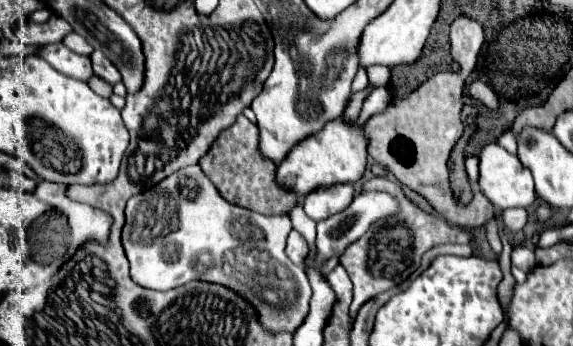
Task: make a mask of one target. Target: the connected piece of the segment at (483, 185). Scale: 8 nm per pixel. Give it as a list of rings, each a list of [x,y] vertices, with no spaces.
[[[488,143],[480,153],[480,177],[478,177],[478,191],[494,205],[494,209],[508,209],[508,207],[530,207],[536,201],[534,181],[530,171],[518,161],[516,155],[510,155],[496,143]]]

